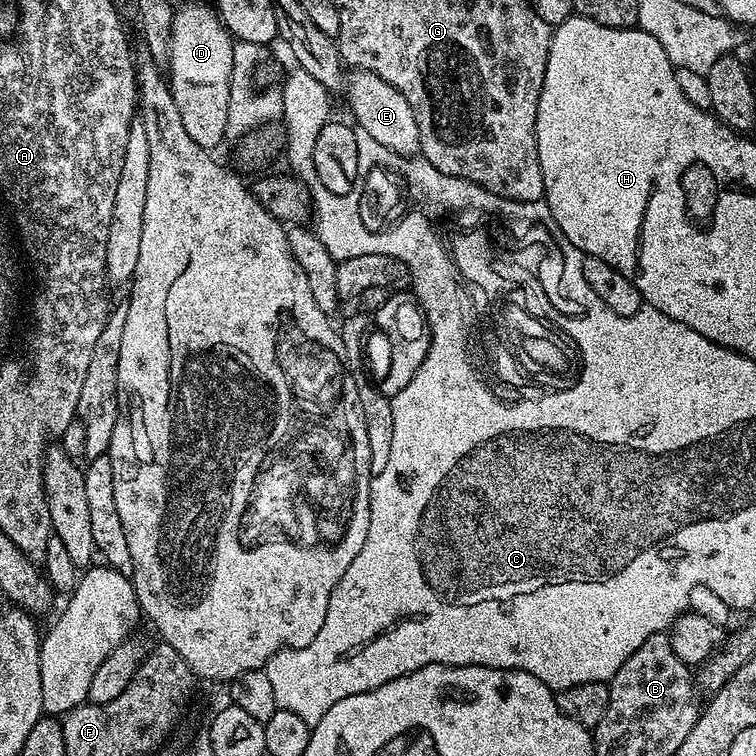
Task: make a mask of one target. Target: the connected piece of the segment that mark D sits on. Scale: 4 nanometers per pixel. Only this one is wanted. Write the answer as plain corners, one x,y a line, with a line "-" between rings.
184,4
173,11
166,79
172,89
174,106
178,106
178,114
182,114
182,126
186,126
186,134
190,134
198,146
209,150
216,150
227,137
233,47
234,37
216,15
215,7

